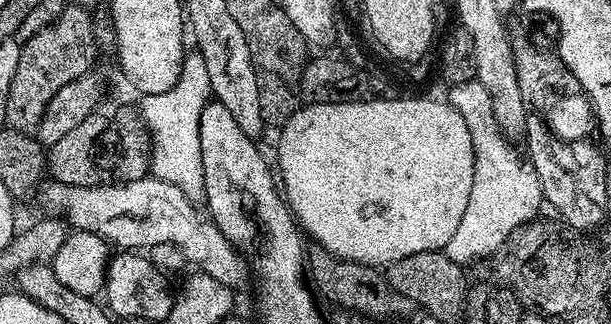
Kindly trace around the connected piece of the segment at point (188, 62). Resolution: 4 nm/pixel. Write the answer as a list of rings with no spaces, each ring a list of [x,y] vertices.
[[[197,51],[183,58],[183,73],[179,82],[165,94],[149,94],[138,102],[137,108],[151,133],[150,176],[165,183],[173,183],[185,191],[191,201],[202,202],[205,198],[205,171],[201,163],[201,111],[211,97],[209,71],[205,71],[205,59]]]

